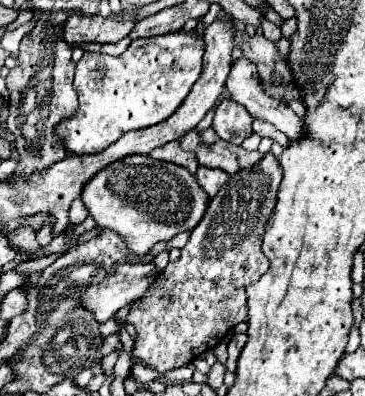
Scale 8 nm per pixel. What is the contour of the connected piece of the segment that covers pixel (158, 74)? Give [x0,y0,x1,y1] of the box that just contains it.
[55,32,203,156]

